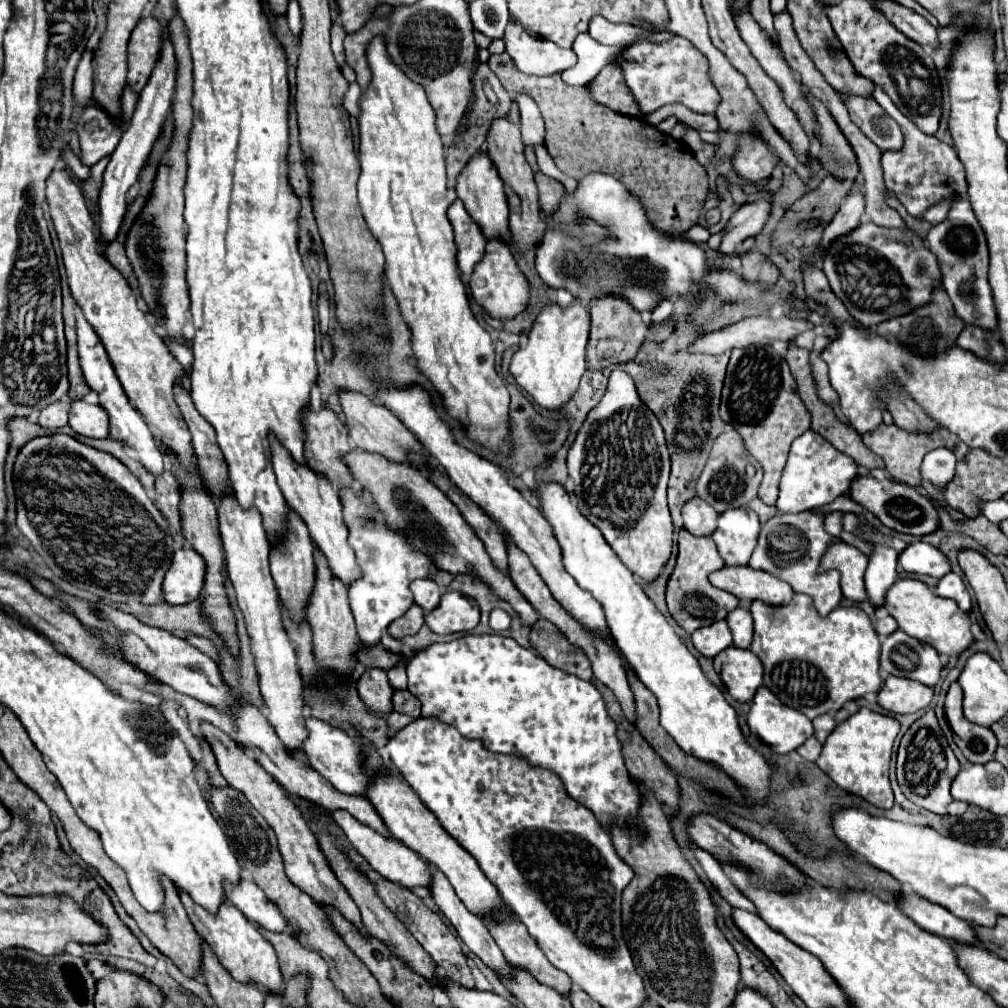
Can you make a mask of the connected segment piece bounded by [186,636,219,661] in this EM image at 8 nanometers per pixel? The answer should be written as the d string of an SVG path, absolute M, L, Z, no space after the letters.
M190 636L186 641L201 650L204 654L207 654L207 656L214 661L218 661L219 655L214 643L211 640L200 636Z

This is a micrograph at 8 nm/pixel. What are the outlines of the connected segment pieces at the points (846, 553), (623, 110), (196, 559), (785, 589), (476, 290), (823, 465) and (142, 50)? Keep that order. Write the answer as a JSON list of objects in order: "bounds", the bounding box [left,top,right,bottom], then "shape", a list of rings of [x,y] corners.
[{"bounds":[821,542,867,602],"shape":[[[835,542],[821,558],[821,572],[837,570],[841,574],[841,590],[843,596],[855,602],[863,602],[867,598],[863,574],[867,568],[867,556],[851,544]]]},{"bounds":[589,64,639,116],"shape":[[[615,64],[605,66],[597,74],[597,78],[589,84],[589,88],[595,102],[605,104],[607,108],[625,116],[639,116],[639,106],[633,94],[627,90],[619,66]]]},{"bounds":[163,548,205,604],"shape":[[[179,548],[173,554],[173,562],[163,580],[163,598],[167,604],[187,604],[197,600],[203,590],[205,562],[197,552]]]},{"bounds":[709,566,793,606],"shape":[[[725,566],[709,576],[709,582],[739,600],[763,600],[769,606],[789,604],[793,588],[765,572],[753,572],[749,566]]]},{"bounds":[469,238,529,320],"shape":[[[493,238],[493,240],[487,242],[485,254],[477,262],[477,266],[475,266],[473,274],[471,274],[469,288],[471,288],[471,294],[473,294],[475,302],[483,310],[487,310],[493,318],[499,318],[499,320],[513,318],[519,312],[523,312],[523,308],[527,304],[527,298],[529,298],[529,284],[527,284],[525,276],[521,274],[509,246],[501,238]]]},{"bounds":[777,430,857,514],"shape":[[[809,430],[803,436],[799,436],[791,446],[789,460],[781,476],[777,510],[781,514],[817,510],[849,492],[851,482],[855,478],[857,478],[857,464],[849,456],[837,452],[837,448],[833,448],[823,436],[817,436],[817,432]]]},{"bounds":[127,18,161,92],"shape":[[[143,18],[131,32],[127,50],[127,86],[141,92],[153,72],[161,50],[161,24],[153,18]]]}]

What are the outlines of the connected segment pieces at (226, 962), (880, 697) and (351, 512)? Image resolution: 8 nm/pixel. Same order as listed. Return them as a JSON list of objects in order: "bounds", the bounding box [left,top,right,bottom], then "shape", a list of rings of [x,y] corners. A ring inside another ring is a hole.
[{"bounds":[181,896,283,994],"shape":[[[181,896],[181,902],[189,914],[191,924],[195,926],[195,930],[199,932],[199,936],[209,944],[209,948],[213,950],[213,954],[219,958],[221,966],[241,984],[257,984],[261,990],[271,992],[271,994],[279,994],[283,988],[283,976],[279,970],[279,962],[275,956],[273,946],[269,944],[269,940],[265,940],[259,930],[249,924],[249,920],[245,920],[245,916],[241,916],[241,912],[237,912],[237,908],[233,908],[233,904],[225,902],[225,908],[221,908],[219,916],[209,916],[209,912],[205,912],[199,904],[193,904],[193,900],[189,900],[189,896]]]},{"bounds":[877,676,933,714],"shape":[[[887,676],[885,686],[877,694],[877,702],[881,708],[895,712],[895,714],[913,714],[929,706],[933,700],[933,688],[909,680],[909,678],[897,678]]]},{"bounds":[341,492,433,646],"shape":[[[341,492],[345,524],[349,528],[349,544],[357,554],[357,564],[363,570],[363,578],[349,586],[349,604],[357,622],[357,632],[363,646],[377,646],[387,626],[403,616],[413,604],[413,594],[409,584],[417,578],[429,578],[433,572],[433,562],[421,554],[411,550],[405,542],[405,536],[387,528],[381,512],[373,506],[373,498],[369,492]]]}]

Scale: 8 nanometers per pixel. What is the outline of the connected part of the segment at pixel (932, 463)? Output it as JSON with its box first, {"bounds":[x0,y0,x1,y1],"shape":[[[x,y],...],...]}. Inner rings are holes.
{"bounds":[921,450,965,522],"shape":[[[933,450],[929,452],[925,458],[923,458],[923,464],[921,464],[921,488],[931,496],[935,498],[949,514],[953,520],[961,522],[965,520],[965,516],[951,508],[945,498],[943,498],[943,492],[945,492],[945,486],[947,482],[951,482],[955,476],[955,456],[949,452],[949,450]]]}

